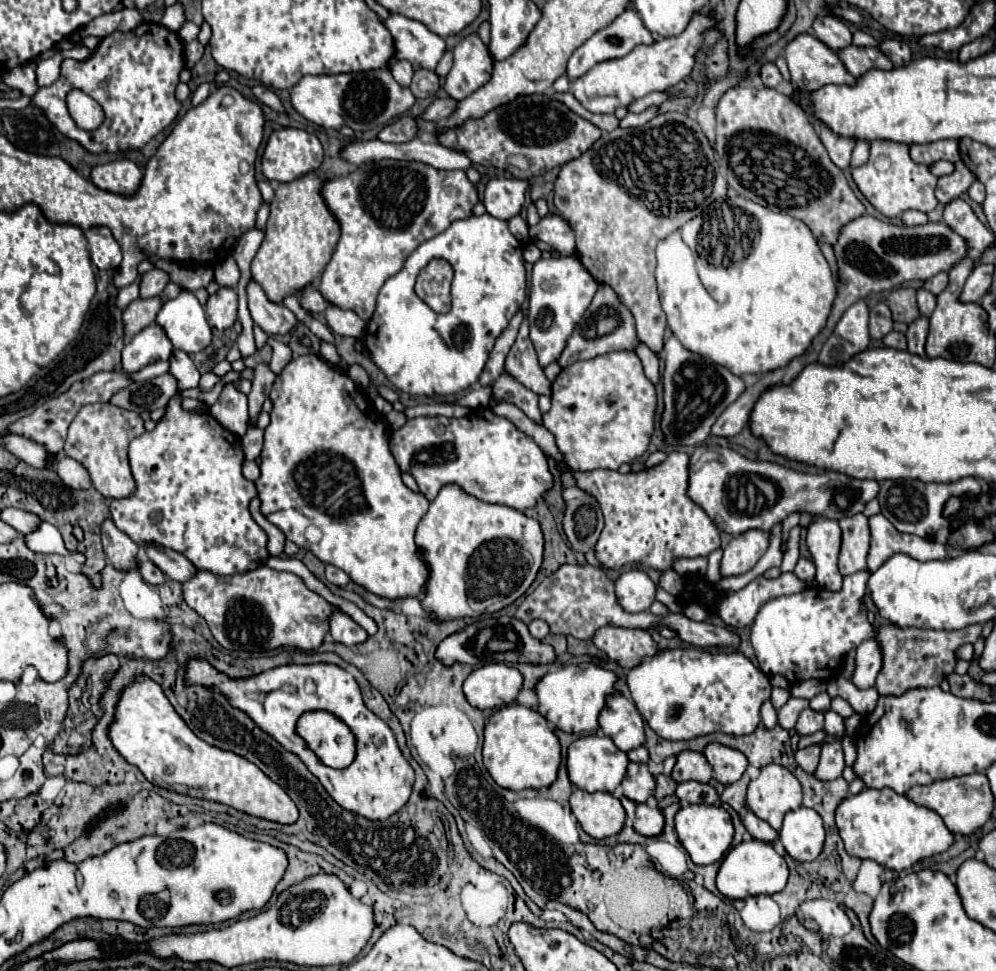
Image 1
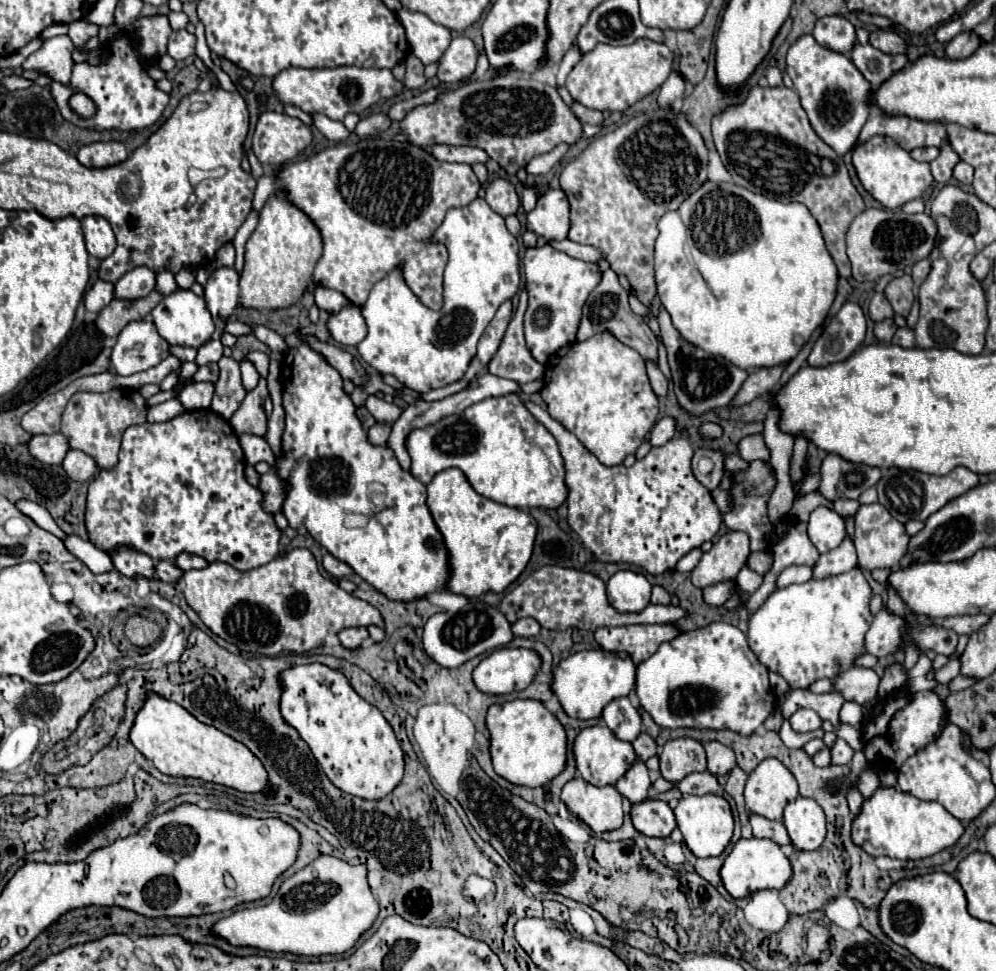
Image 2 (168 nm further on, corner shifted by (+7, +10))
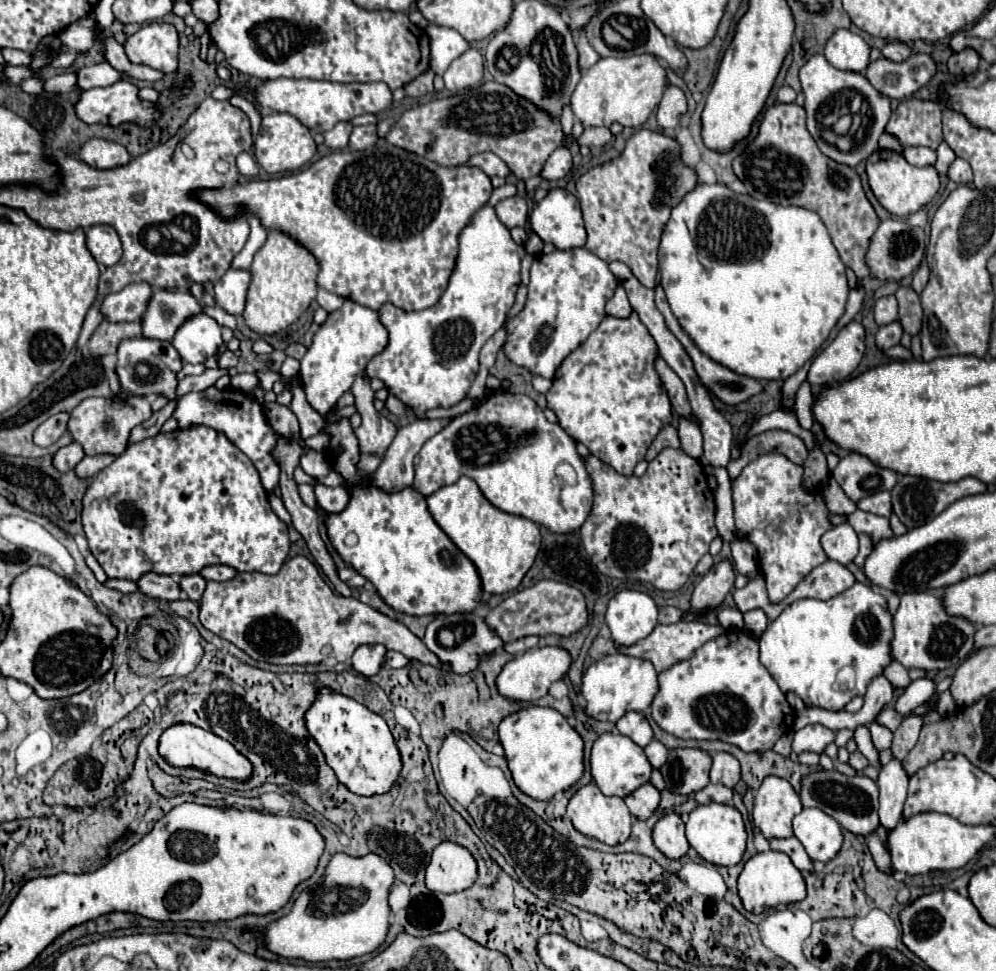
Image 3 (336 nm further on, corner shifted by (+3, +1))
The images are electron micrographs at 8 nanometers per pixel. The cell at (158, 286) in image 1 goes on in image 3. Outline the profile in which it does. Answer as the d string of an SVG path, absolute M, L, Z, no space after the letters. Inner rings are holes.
M133 283L117 293L105 295L101 303L101 313L111 323L131 323L139 321L147 309L153 295L149 283Z

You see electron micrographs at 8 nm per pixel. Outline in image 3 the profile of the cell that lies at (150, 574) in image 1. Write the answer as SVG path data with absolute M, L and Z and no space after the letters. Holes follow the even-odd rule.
M185 575L185 577L181 577L181 590L192 601L201 601L205 585L207 585L207 581L201 575Z

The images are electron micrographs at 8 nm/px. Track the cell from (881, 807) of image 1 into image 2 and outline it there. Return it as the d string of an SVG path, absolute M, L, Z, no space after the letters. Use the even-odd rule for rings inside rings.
M879 786L875 794L863 800L861 812L853 818L851 840L871 856L889 856L899 860L917 860L953 846L963 834L963 826L941 804L925 802L893 786Z

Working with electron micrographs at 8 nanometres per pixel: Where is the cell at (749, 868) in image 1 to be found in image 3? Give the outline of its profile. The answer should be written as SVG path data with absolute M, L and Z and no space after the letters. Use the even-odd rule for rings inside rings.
M767 851L767 853L757 853L755 857L751 857L745 867L743 873L739 875L739 897L743 901L743 907L751 913L763 913L771 907L777 907L781 903L797 903L805 899L805 881L801 871L793 865L793 861L779 851Z

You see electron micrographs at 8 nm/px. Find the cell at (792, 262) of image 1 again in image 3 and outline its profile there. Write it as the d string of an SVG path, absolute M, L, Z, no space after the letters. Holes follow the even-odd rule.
M699 183L672 209L670 219L661 235L661 245L659 245L659 277L661 277L661 285L667 293L671 311L679 319L683 331L693 339L693 343L705 355L709 355L713 361L733 369L739 375L747 375L753 379L787 379L797 369L801 369L821 349L821 345L829 337L831 329L837 325L839 317L845 313L845 303L847 303L847 295L849 295L845 265L843 265L837 249L833 247L833 241L831 241L823 221L817 217L817 213L803 209L803 207L781 207L781 205L773 205L769 201L757 201L749 195L739 195L739 193L731 191L723 183L713 183L713 185Z

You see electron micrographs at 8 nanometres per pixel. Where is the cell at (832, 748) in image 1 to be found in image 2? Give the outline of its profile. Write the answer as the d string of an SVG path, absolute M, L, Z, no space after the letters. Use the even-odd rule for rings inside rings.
M837 738L831 748L831 764L849 764L853 756L853 750L843 738Z

